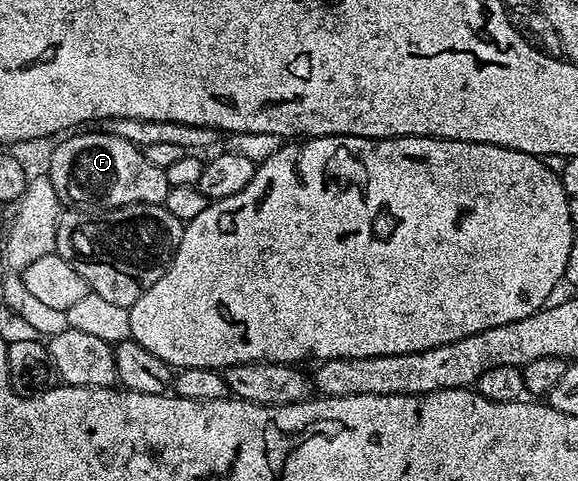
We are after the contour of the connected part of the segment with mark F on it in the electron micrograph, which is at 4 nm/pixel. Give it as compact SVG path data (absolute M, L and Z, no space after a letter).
M103 128L72 133L52 148L45 176L53 184L53 192L57 192L60 203L79 212L116 210L134 202L163 204L169 189L166 170L149 164L142 149L129 140L121 140L121 136L99 129Z

